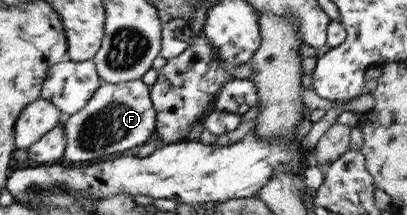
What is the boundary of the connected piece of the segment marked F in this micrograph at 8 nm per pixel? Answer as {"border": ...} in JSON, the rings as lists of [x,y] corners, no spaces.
{"border":[[[142,79],[118,84],[103,83],[86,106],[63,118],[64,158],[76,164],[105,158],[136,146],[146,145],[156,129],[157,111],[152,101],[151,86]]]}

